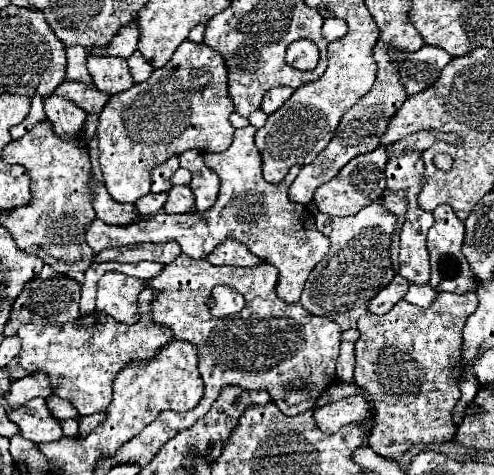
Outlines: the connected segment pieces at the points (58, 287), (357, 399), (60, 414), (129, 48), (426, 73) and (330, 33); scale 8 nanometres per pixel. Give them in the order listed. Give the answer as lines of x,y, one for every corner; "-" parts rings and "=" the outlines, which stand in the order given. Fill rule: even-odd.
51,272
51,278
37,276
29,280
23,288
23,292
13,302
13,312
9,322
5,324
3,336
13,336
21,326
25,324
59,324
59,322
73,322
79,316
79,296
81,286
73,278
67,278
63,274
=
353,394
329,404
319,404
319,400
315,400
315,406
313,418
321,432
337,432
351,422
367,422
369,416
369,404
365,398
361,398
361,394
=
51,394
47,398
47,406
51,410
51,414
57,418
57,420
67,420
67,418
77,418
77,410
73,410
73,404
71,402
65,402
63,398
=
131,22
129,26
121,28
117,38
113,38
113,42
105,48
105,50
91,50
91,54
97,56
121,56
121,58
129,58
135,50
137,50
137,38
139,38
139,28
137,22
=
427,44
415,54
405,54
405,50
389,50
389,56
397,62
401,84
409,96
433,86
441,70
451,62
451,56
445,50
=
327,18
323,22
323,30
321,30
323,38
327,42
333,42
333,40
341,40
345,34
347,34
347,26
345,22
341,22
339,18

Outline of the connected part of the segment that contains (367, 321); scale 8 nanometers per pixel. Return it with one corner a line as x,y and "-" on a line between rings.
437,292
435,300
427,308
413,306
405,300
397,302
393,310
383,316
365,314
357,322
359,340
355,344
355,384
373,398
373,428
369,434
369,446
385,458
401,458
405,450
415,444
441,444
455,438
457,426
453,426
453,410
461,398
459,380
463,366
463,326
471,312
477,308
477,294
453,294

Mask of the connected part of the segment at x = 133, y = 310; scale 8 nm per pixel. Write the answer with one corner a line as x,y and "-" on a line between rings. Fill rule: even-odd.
105,272
97,284
97,312
127,324
137,322
137,296
143,288
143,280
119,272

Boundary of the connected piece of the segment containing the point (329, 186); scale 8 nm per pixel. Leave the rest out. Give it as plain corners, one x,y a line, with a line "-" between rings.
377,146
377,150
373,150
373,152
359,154
357,158
353,158
353,162
349,162
349,166
345,166
345,170
339,170
339,174
333,180
321,184
315,190
313,200
319,206
319,210
323,214
331,214
331,216
351,216
351,214
357,214
361,208
369,206
371,202
375,202
385,192
387,160
389,160
389,154
387,154
385,146

